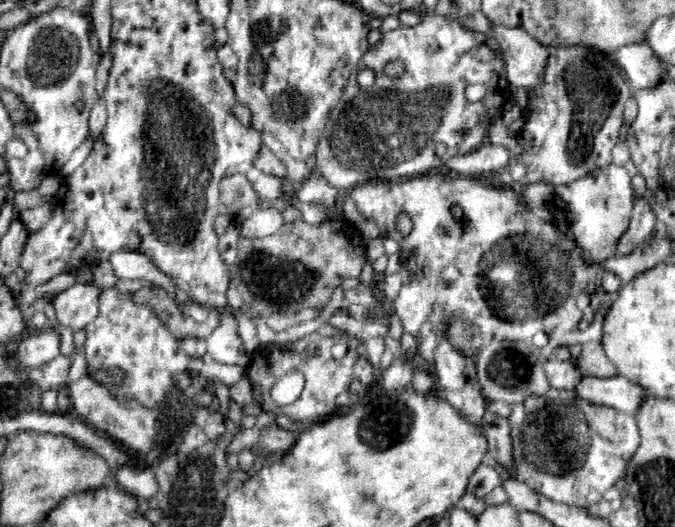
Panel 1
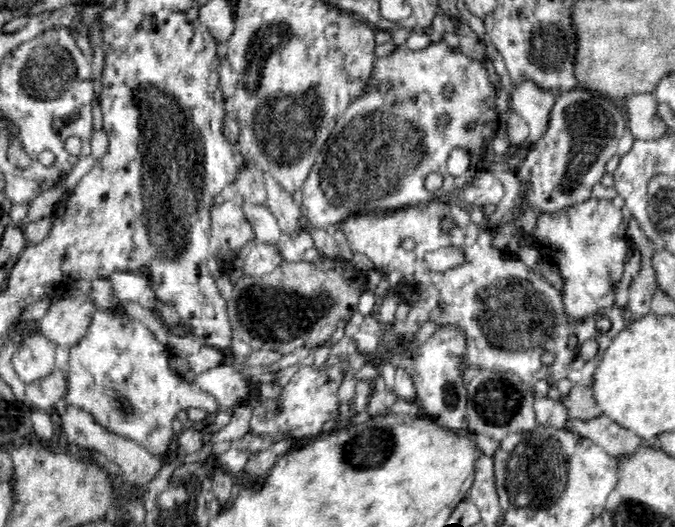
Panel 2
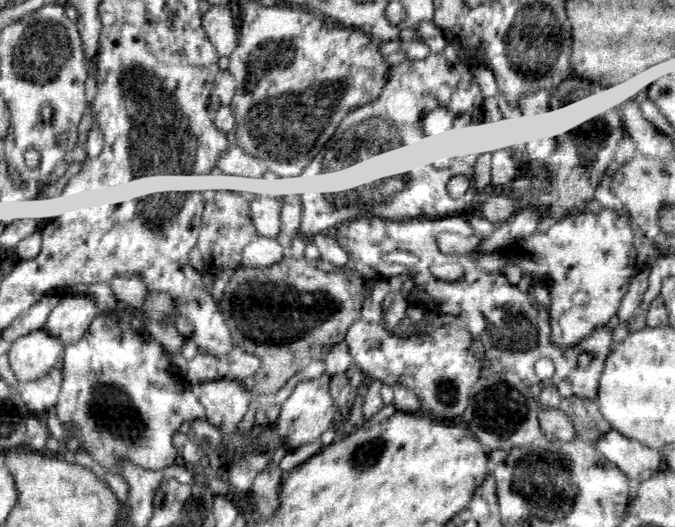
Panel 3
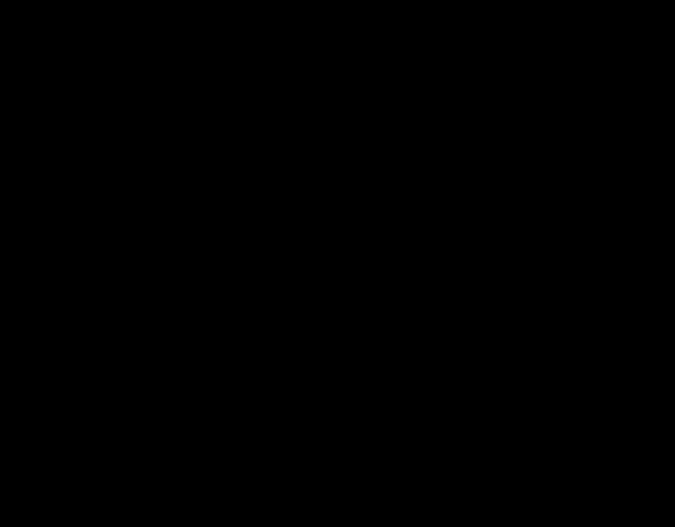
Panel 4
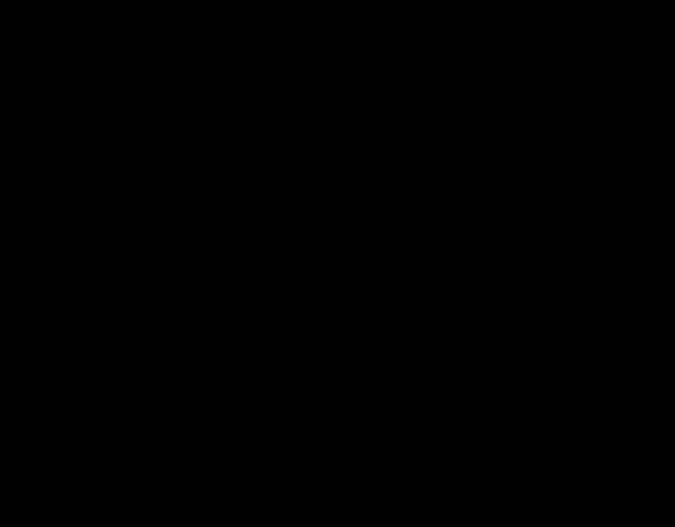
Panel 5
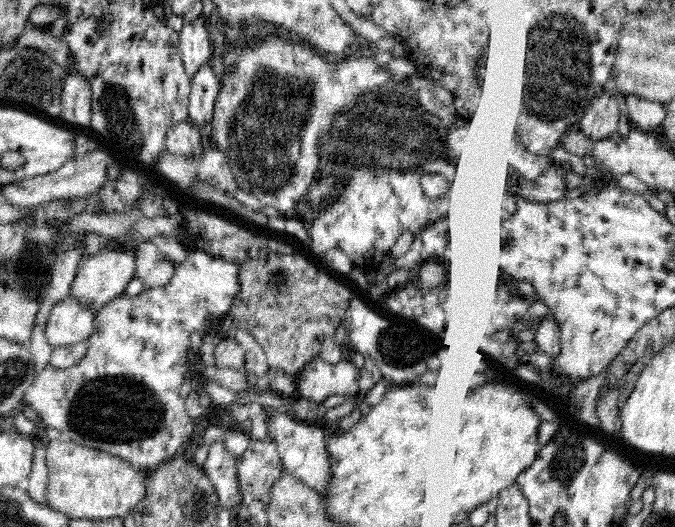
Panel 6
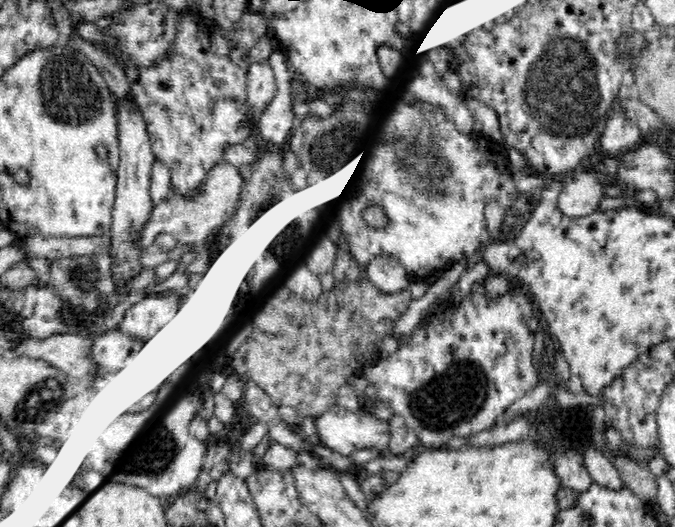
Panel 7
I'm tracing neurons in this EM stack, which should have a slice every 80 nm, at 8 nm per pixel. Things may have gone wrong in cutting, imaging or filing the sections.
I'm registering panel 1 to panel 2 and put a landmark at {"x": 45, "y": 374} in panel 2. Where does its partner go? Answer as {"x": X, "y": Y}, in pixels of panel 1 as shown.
{"x": 57, "y": 353}

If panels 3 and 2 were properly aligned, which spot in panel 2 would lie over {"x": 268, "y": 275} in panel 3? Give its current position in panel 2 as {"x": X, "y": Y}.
{"x": 275, "y": 281}

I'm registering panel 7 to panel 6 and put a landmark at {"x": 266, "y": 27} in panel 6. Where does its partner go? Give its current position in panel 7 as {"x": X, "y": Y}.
{"x": 343, "y": 69}

